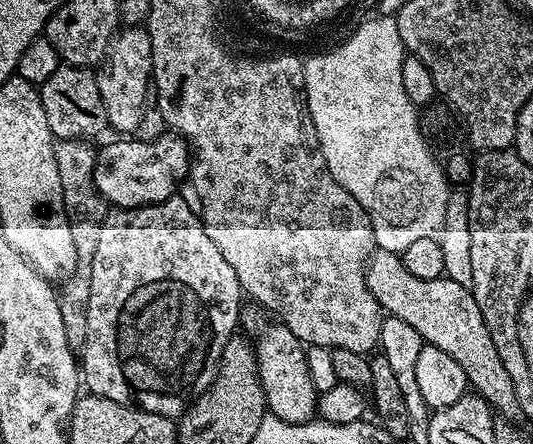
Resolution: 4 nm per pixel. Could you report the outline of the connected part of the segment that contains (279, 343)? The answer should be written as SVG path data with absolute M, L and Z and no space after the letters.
M248 306L241 311L239 327L250 337L256 350L256 369L264 391L267 411L290 424L307 424L317 415L318 393L310 382L305 345L301 344L286 325L270 318L259 306Z

